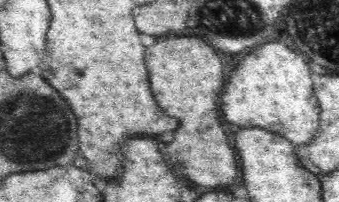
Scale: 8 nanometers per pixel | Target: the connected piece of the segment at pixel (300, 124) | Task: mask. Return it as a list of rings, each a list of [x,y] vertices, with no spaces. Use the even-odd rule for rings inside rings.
[[[268,42],[254,48],[230,74],[220,102],[228,122],[246,128],[266,128],[296,142],[296,146],[308,144],[318,132],[320,104],[312,90],[310,68],[304,56],[294,54],[286,44]]]

